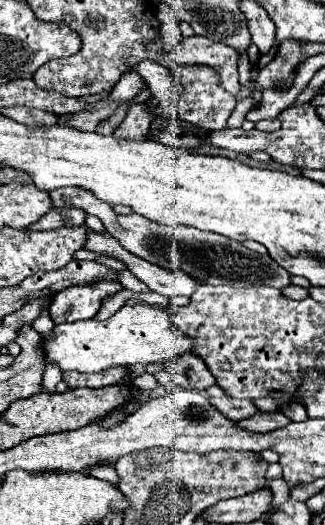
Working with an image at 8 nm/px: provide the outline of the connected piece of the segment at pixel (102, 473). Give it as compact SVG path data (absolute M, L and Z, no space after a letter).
M94 465L90 469L90 475L98 477L98 479L104 479L104 481L108 481L112 485L118 483L118 473L116 473L116 469L112 465Z

